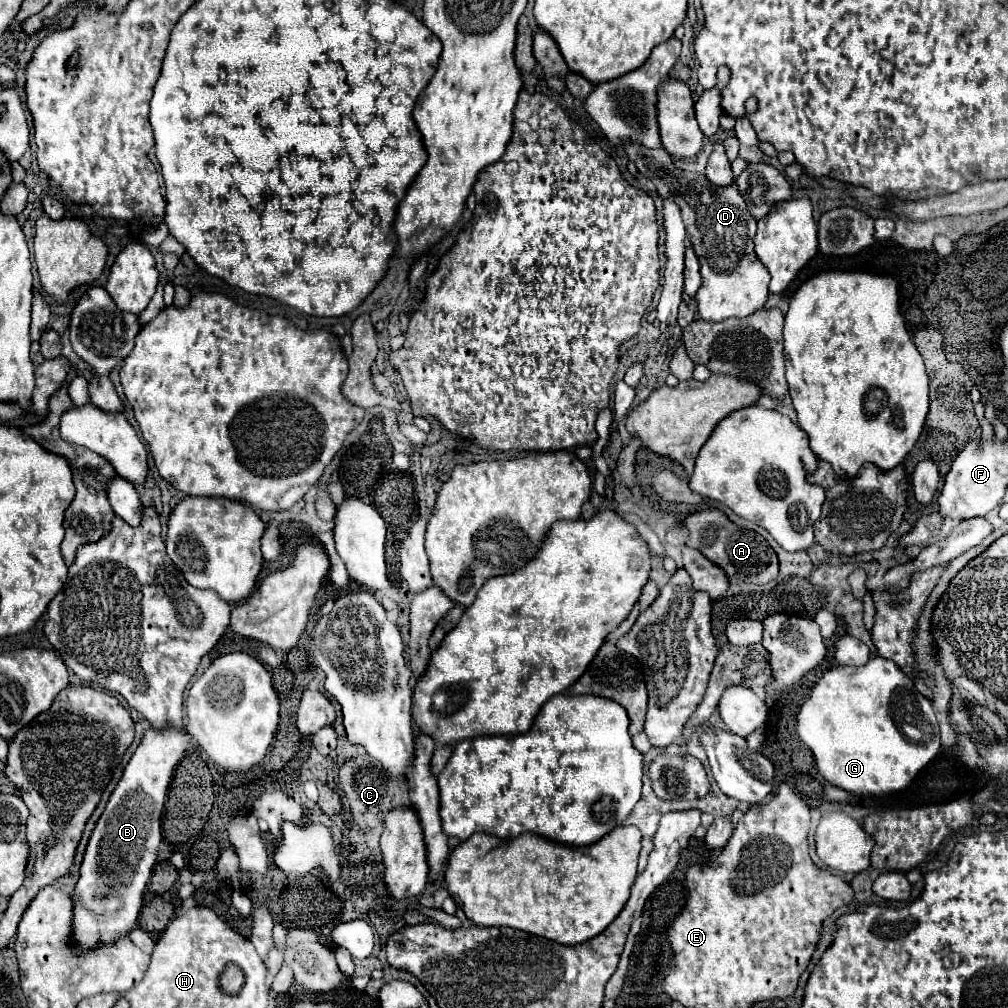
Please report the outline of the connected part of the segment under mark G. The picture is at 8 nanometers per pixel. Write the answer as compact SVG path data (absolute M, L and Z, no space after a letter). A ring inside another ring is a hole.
M874 656L858 668L828 668L806 696L796 720L798 738L812 750L819 774L830 784L862 796L886 796L904 790L940 748L940 728L932 702L916 690L914 680L908 674L882 656Z

